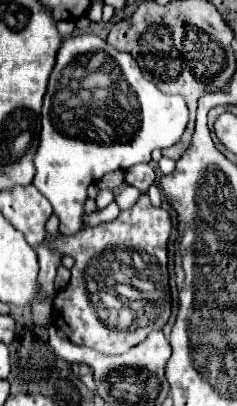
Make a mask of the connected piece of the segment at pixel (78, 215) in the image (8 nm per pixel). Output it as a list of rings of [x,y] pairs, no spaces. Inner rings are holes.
[[[82,33],[76,37],[64,39],[54,71],[50,75],[48,91],[44,95],[42,107],[42,131],[40,143],[34,155],[36,177],[34,187],[52,203],[54,213],[60,219],[58,233],[72,235],[82,229],[82,215],[84,215],[84,201],[86,189],[92,183],[98,183],[106,173],[116,169],[130,169],[136,163],[148,163],[150,153],[154,149],[172,147],[180,141],[188,123],[188,107],[182,95],[166,95],[162,93],[152,81],[144,79],[140,67],[132,55],[116,51],[104,39],[92,33]],[[92,75],[106,75],[112,79],[112,85],[104,89],[88,89],[84,85],[86,79]]]

